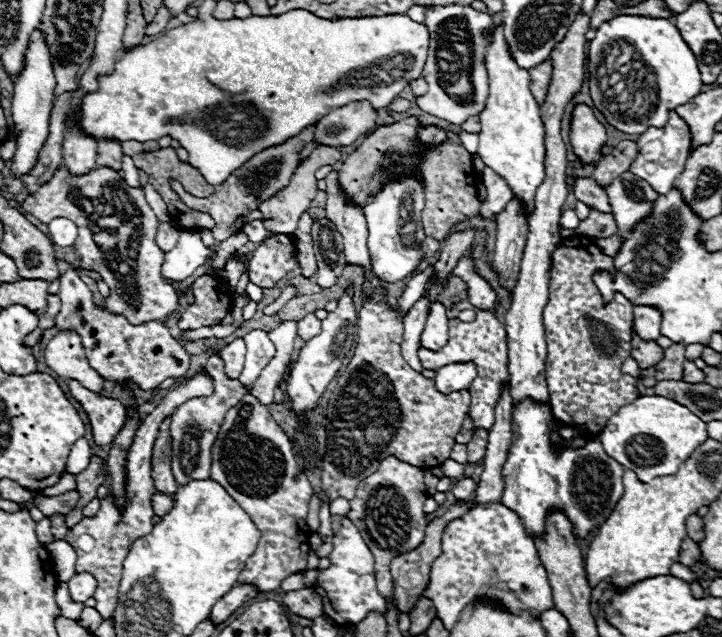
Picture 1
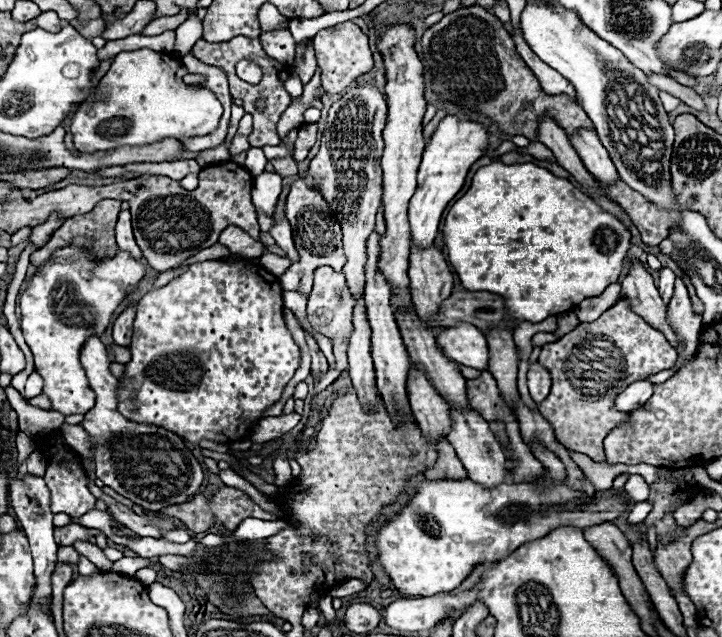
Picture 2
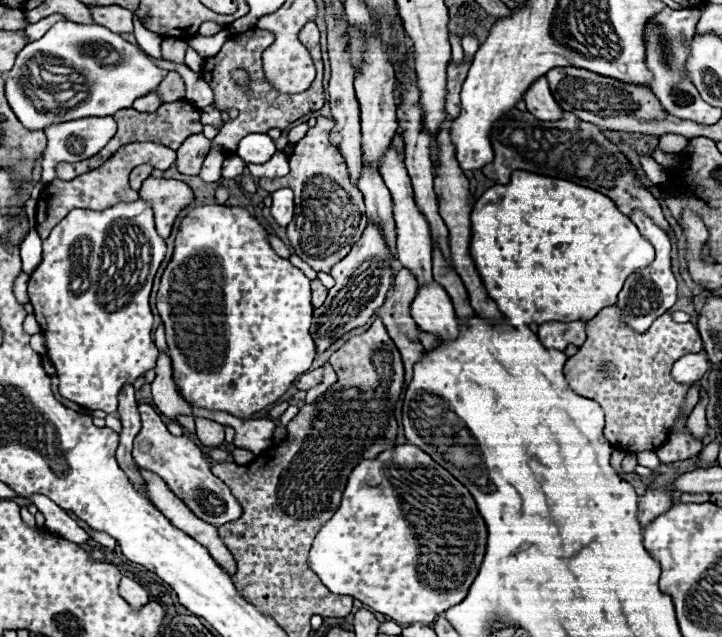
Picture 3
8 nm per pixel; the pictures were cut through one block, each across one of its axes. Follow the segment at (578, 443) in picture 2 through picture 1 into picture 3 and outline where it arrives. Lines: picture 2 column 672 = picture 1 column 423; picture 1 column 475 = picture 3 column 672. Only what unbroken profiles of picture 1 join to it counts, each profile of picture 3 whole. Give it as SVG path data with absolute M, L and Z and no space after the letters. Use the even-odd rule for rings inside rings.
M610 306L610 308L604 308L602 312L598 312L598 316L594 316L586 324L586 332L588 332L586 342L564 364L566 382L570 384L570 388L576 394L596 400L602 406L602 410L606 412L604 436L612 446L616 446L618 450L624 450L624 452L658 450L664 444L668 430L672 430L674 420L680 416L680 404L688 390L688 386L678 386L678 382L674 382L670 378L670 368L672 368L674 360L690 354L690 352L700 352L702 340L700 340L696 326L690 322L678 324L672 320L670 312L666 312L660 318L656 318L646 332L640 334L622 322L622 312L618 306Z

